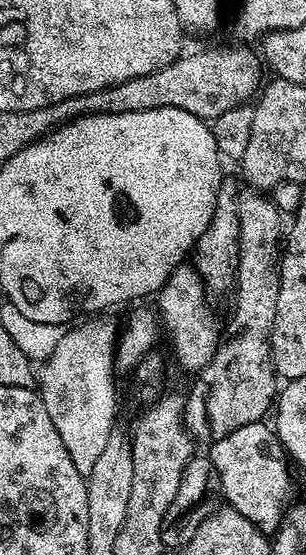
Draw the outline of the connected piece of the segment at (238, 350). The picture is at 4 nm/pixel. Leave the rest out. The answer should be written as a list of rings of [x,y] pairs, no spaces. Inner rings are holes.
[[[246,189],[239,197],[239,257],[234,284],[236,308],[232,311],[232,336],[221,342],[212,355],[212,359],[204,370],[195,376],[196,388],[186,395],[184,404],[184,425],[193,440],[208,439],[215,441],[234,433],[234,429],[242,429],[242,425],[259,423],[264,414],[271,412],[274,400],[278,395],[278,376],[276,366],[272,363],[272,326],[278,305],[278,293],[282,286],[280,281],[280,256],[282,254],[281,210],[263,192]]]

